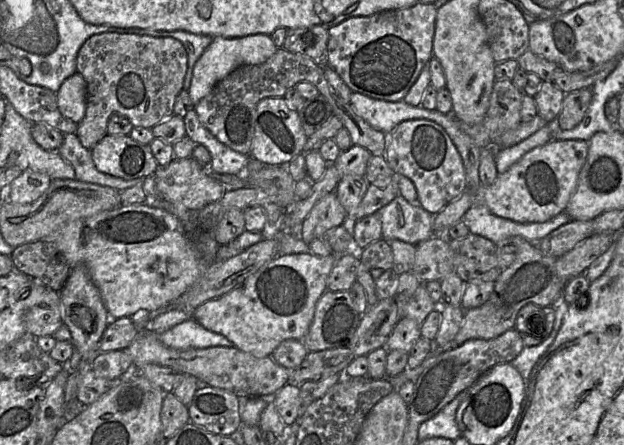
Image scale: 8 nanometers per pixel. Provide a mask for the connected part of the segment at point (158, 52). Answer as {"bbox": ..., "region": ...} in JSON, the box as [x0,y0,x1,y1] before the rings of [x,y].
{"bbox":[76,32,188,149],"region":[[[104,32],[92,35],[78,51],[76,69],[86,81],[86,113],[78,123],[81,144],[92,149],[107,133],[113,113],[126,116],[134,127],[153,128],[174,115],[174,104],[183,89],[188,67],[184,45],[173,37],[153,37]]]}

